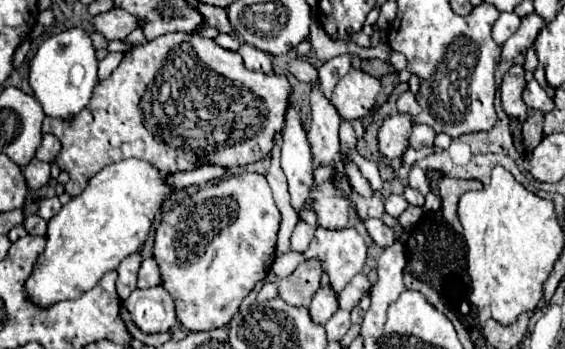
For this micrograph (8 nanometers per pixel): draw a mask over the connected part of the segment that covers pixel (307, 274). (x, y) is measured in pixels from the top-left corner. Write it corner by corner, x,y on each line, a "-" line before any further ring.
310,259
310,261
304,261
300,263
294,273
286,279
278,279
278,277
271,271
267,273
265,282
278,283
278,291
280,291
280,297
294,305
294,307
308,307
312,303
312,297
314,293
318,291
320,287
320,275
322,275
322,269
320,269
320,261
316,259

